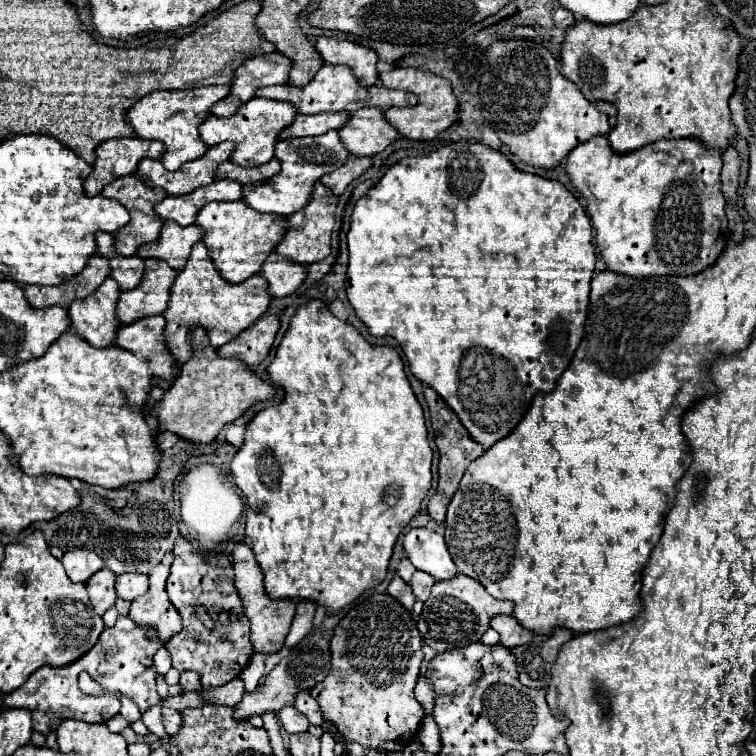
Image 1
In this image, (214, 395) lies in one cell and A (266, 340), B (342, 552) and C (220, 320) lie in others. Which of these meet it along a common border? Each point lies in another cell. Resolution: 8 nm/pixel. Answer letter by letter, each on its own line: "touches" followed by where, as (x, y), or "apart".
A: touches (232, 358)
B: touches (273, 385)
C: touches (190, 341)

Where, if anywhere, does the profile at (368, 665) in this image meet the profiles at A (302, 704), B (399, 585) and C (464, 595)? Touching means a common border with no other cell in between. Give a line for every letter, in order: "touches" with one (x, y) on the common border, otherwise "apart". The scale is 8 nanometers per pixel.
A: touches (317, 703)
B: touches (399, 601)
C: touches (420, 631)

